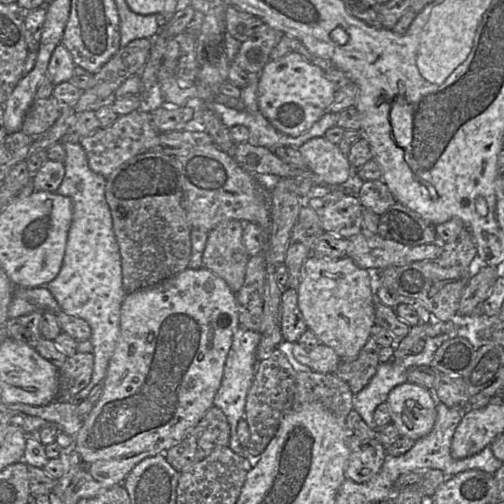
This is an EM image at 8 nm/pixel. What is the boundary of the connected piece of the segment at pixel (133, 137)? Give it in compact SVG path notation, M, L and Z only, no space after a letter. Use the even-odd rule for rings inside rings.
M135 110L126 115L120 115L108 127L100 127L89 136L80 137L78 143L83 147L89 167L92 171L107 178L112 171L132 157L149 151L158 143L161 134L156 127L152 112L148 110Z

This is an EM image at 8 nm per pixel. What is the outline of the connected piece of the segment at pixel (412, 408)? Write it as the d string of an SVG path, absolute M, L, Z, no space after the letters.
M407 381L393 388L386 402L400 437L417 441L433 429L439 402L431 390Z

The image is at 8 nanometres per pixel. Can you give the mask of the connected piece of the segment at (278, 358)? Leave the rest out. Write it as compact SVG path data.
M275 348L269 357L259 361L254 379L247 393L244 419L247 421L250 438L249 453L259 457L277 433L282 418L290 411L301 408L305 403L319 402L330 410L340 423L346 423L353 408L354 394L349 385L334 373L318 373L308 366L289 360L281 350Z

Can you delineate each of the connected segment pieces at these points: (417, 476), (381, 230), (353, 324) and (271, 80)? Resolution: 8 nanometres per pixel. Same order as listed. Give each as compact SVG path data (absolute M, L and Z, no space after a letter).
M421 469L403 473L395 482L395 491L410 490L425 499L430 499L447 477L438 469Z
M399 202L379 216L377 235L406 246L438 242L434 225Z
M310 255L302 265L297 293L298 307L306 326L320 343L332 348L342 361L356 359L375 325L374 273L360 268L350 257L323 259Z
M292 52L279 59L270 60L259 76L258 105L262 115L280 132L292 137L309 130L332 103L335 86L325 76L325 71Z

